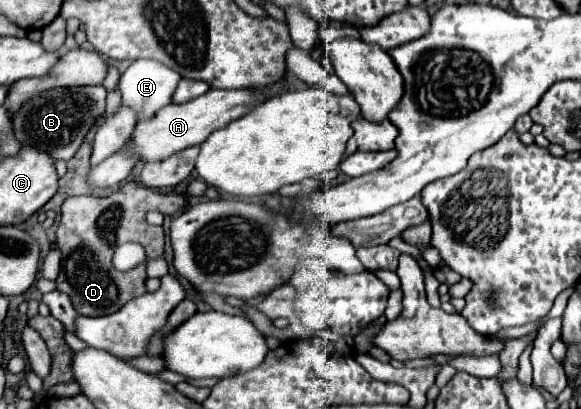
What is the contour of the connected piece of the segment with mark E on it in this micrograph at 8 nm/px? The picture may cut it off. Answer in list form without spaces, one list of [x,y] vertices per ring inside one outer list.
[[[134,60],[120,78],[122,102],[138,112],[138,118],[150,118],[170,98],[180,82],[180,74],[158,60]]]

